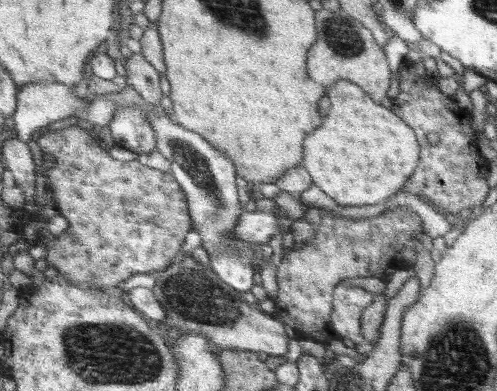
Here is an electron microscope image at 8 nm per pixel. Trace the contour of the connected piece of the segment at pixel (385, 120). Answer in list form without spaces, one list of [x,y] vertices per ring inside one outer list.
[[[337,81],[329,87],[329,99],[331,109],[325,117],[325,125],[321,125],[321,129],[311,133],[309,141],[305,141],[303,167],[311,175],[312,182],[339,205],[361,206],[385,202],[385,199],[390,199],[391,195],[403,189],[415,167],[419,167],[420,145],[417,145],[416,133],[402,118],[395,117],[391,109],[377,105],[356,82]]]

